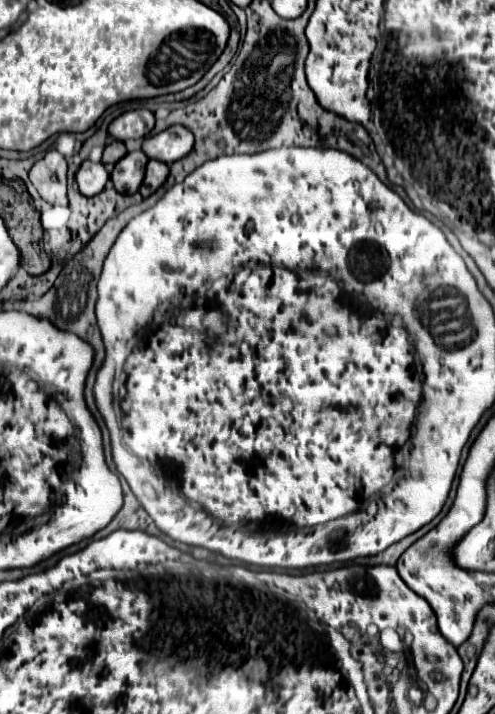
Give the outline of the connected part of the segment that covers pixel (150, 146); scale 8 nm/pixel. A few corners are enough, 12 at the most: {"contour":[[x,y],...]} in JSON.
{"contour":[[172,125],[144,139],[148,159],[170,165],[194,143],[186,127]]}

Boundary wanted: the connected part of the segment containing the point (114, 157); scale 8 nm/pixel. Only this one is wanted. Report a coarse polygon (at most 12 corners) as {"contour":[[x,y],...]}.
{"contour":[[114,141],[104,149],[102,163],[114,165],[126,155],[122,141]]}

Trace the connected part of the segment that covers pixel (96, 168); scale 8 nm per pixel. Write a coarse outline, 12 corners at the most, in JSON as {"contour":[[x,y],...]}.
{"contour":[[84,161],[76,183],[84,197],[98,195],[108,181],[102,163]]}

